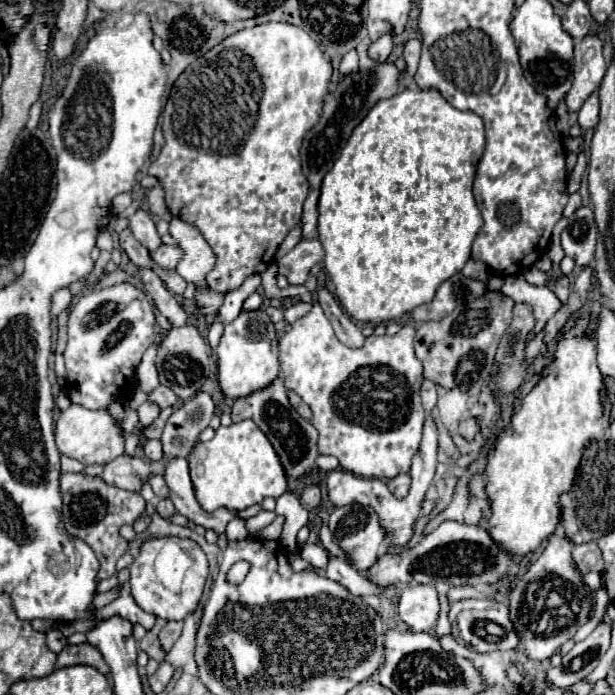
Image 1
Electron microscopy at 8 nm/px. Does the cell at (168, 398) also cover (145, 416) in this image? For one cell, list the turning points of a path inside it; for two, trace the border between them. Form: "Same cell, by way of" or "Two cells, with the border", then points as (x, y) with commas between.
Two cells, with the border (148, 400), (150, 401), (150, 403), (155, 403), (156, 405), (158, 405), (158, 407), (160, 407), (161, 410)

